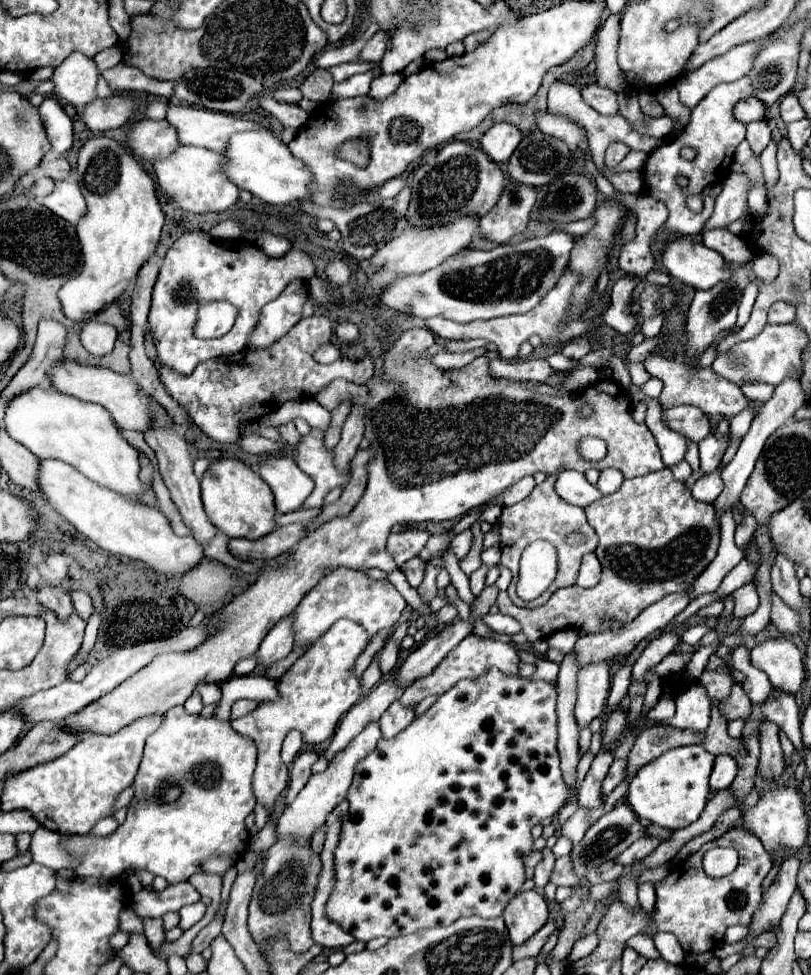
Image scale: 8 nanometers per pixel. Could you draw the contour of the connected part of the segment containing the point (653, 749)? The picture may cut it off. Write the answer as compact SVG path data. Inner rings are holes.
M650 724L646 726L638 738L634 748L628 754L628 778L632 778L644 764L652 762L660 754L672 748L688 746L688 744L702 744L704 732L694 730L680 730L664 724Z

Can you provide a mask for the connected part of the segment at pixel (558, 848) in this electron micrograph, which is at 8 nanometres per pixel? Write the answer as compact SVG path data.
M560 835L557 839L556 844L552 847L552 852L559 858L561 856L567 856L571 852L572 842L568 840L566 837Z

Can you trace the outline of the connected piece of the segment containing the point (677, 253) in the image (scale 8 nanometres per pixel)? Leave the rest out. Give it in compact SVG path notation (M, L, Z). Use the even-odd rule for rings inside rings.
M688 238L668 242L662 248L662 264L670 276L698 290L708 290L730 278L728 264L718 252Z

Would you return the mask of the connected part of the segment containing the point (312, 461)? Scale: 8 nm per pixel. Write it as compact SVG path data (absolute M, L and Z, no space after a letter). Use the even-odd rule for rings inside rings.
M312 428L310 434L300 438L296 450L298 468L314 480L314 492L306 498L302 508L320 508L330 490L342 488L348 482L350 472L336 468L334 452L324 446L324 430Z

